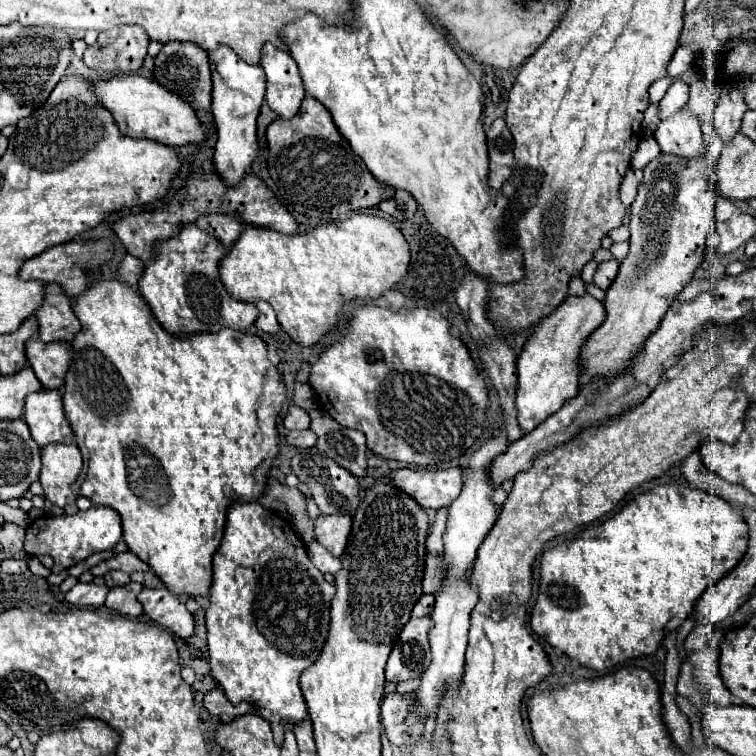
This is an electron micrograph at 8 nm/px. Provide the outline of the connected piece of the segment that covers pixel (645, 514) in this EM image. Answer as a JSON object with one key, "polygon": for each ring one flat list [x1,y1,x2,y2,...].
{"polygon":[[670,483,658,485,658,487,634,497,630,503,626,503,622,507,620,513,606,519,604,523,590,527,590,529,584,529,574,539,566,539,560,545,554,545,554,547,550,547,542,553,542,559,540,559,540,593,538,593,536,605,534,605,532,615,530,615,530,627,538,637,548,641,552,647,560,649,568,657,576,659,580,665,590,667,594,671,606,671,606,669,610,669,610,667,614,667,614,665,618,665,626,659,652,655,658,649,658,643,670,631,678,629,686,621,686,617,694,611,694,603,704,593,704,589,708,589,712,583,722,579,732,569,732,565,736,565,742,559,742,555,746,553,746,545,748,545,748,525,746,525,740,509,734,509,722,497,712,497,708,491,702,491,702,489,690,489,686,485,670,485]]}

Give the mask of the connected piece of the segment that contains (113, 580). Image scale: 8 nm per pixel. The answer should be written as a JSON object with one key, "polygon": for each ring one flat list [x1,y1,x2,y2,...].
{"polygon":[[120,571,106,573,106,575,104,575,104,579,106,579,106,585,108,585,108,587,114,587,114,585,126,585,126,583,130,583,130,575,120,573]]}

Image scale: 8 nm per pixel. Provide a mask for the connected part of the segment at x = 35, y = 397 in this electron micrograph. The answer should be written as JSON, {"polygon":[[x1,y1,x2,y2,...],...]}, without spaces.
{"polygon":[[36,391,26,397,24,421,30,427,32,439,46,447,50,443,72,443,74,433,62,409,58,391]]}

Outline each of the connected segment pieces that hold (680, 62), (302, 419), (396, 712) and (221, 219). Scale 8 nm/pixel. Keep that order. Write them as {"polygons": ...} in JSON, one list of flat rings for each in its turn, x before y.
{"polygons":[[[680,45,672,57,672,63,668,67,668,75,682,75,694,65,694,49,690,45]],[[290,405,288,413,284,415,284,427,286,429,308,429,310,427,310,417,304,409]],[[390,693,384,699,386,701,382,701,382,727,386,729,388,741,396,747,402,747,408,743,408,739,404,735,406,733,404,719,406,719,408,711,412,709,412,697,410,697,410,693,406,693,406,695]],[[204,213,196,219,196,225,216,235,226,247,230,247,238,239,244,227,244,223,238,221,234,215,224,215,224,213]]]}

